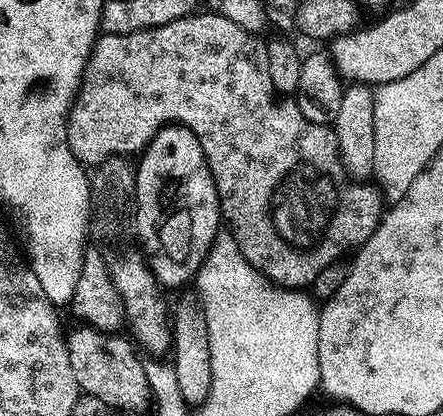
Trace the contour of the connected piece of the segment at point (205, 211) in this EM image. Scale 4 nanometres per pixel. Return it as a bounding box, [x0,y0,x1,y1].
[133,126,221,287]

